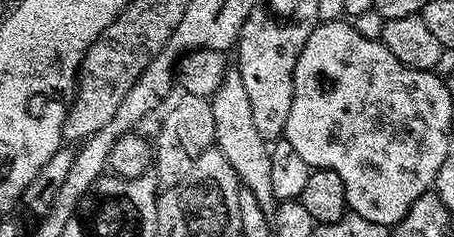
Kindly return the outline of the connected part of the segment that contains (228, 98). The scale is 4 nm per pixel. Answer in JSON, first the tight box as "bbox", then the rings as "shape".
{"bbox":[211,67,278,215],"shape":[[[232,67],[225,72],[220,80],[216,94],[211,97],[212,114],[216,124],[215,148],[226,155],[230,167],[234,167],[236,176],[243,188],[252,192],[254,200],[260,204],[264,215],[271,214],[278,202],[274,191],[270,187],[270,159],[272,154],[264,140],[258,135],[256,120],[250,112],[250,101],[246,99],[246,87],[242,84],[242,75],[239,68]]]}

